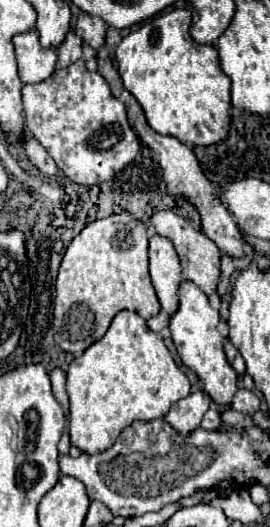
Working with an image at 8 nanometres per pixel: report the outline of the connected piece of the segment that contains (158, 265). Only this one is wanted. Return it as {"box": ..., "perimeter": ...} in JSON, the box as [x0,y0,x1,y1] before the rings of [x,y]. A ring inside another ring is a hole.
{"box":[150,234,182,314],"perimeter":[[[158,234],[150,238],[150,278],[162,310],[174,314],[178,310],[178,286],[182,282],[180,260],[172,242]]]}

